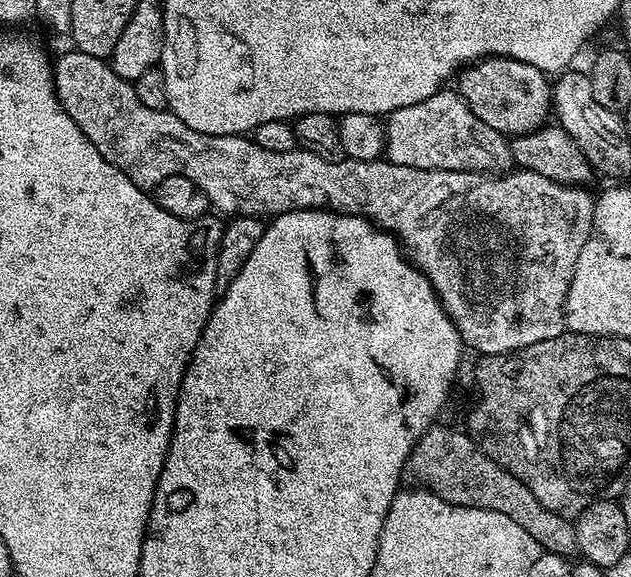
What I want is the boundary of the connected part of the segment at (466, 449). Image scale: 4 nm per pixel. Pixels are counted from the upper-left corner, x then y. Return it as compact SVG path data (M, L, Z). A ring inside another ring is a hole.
M435 425L418 438L406 462L405 474L414 482L411 484L436 493L436 497L457 507L479 507L504 513L504 517L512 517L520 529L528 529L543 552L563 557L577 556L578 542L574 523L562 515L552 513L552 509L544 509L544 505L536 501L532 489L528 489L524 481L492 461L492 457L485 455L473 438L465 430L462 431Z

